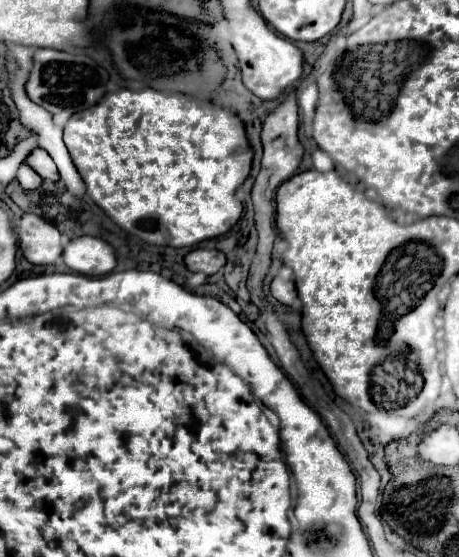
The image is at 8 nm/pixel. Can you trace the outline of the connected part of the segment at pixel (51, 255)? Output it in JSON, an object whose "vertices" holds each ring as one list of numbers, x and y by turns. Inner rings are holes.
{"vertices":[[25,214,19,220,17,234,21,240,23,256,37,266,51,266,61,258,61,232,55,226,49,226,43,218,35,214]]}

